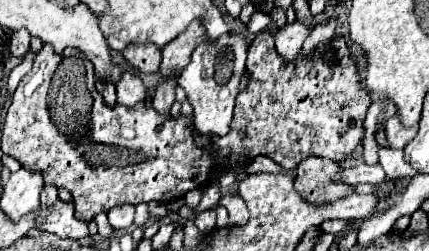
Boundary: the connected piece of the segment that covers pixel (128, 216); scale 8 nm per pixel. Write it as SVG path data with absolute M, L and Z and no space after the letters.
M122 204L122 206L116 206L108 212L108 218L110 218L110 224L116 228L116 230L126 230L132 226L132 218L134 218L134 206L130 204Z

